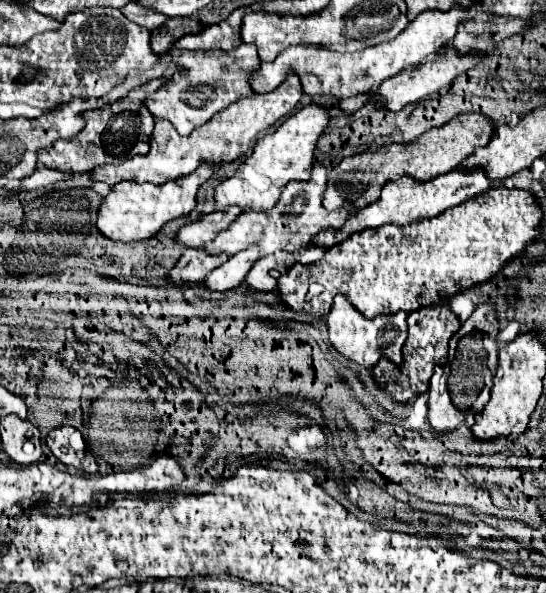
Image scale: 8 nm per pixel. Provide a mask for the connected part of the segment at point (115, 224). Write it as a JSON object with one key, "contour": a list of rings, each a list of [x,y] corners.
{"contour":[[[200,162],[200,166],[182,178],[164,182],[164,184],[138,184],[134,180],[124,180],[112,188],[112,192],[104,198],[104,204],[100,206],[100,214],[96,220],[96,226],[102,234],[106,234],[112,240],[122,242],[134,242],[142,238],[154,236],[166,222],[190,214],[196,208],[196,192],[198,188],[214,174],[214,170],[220,164],[214,162]]]}

